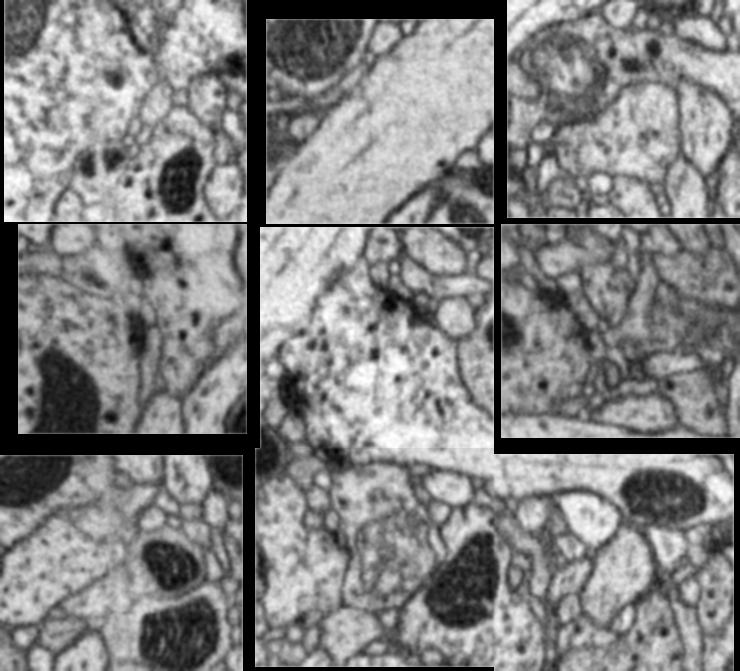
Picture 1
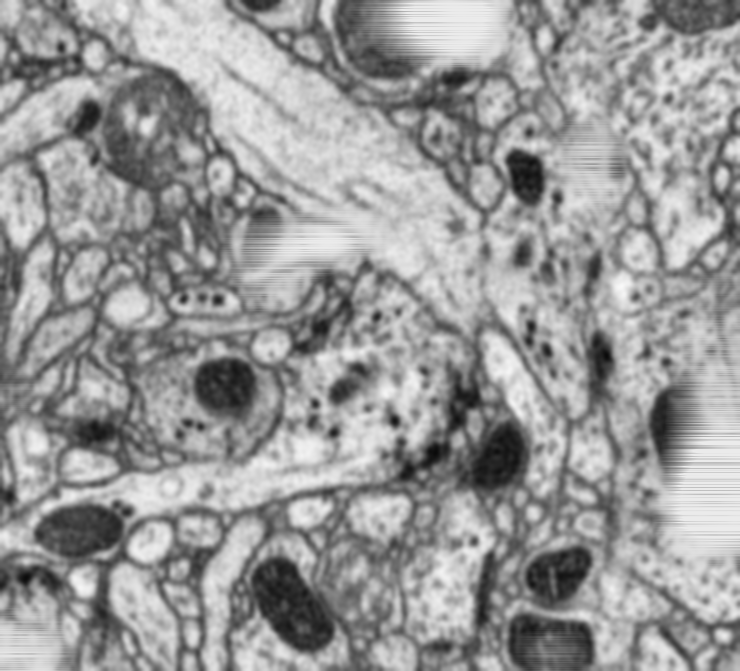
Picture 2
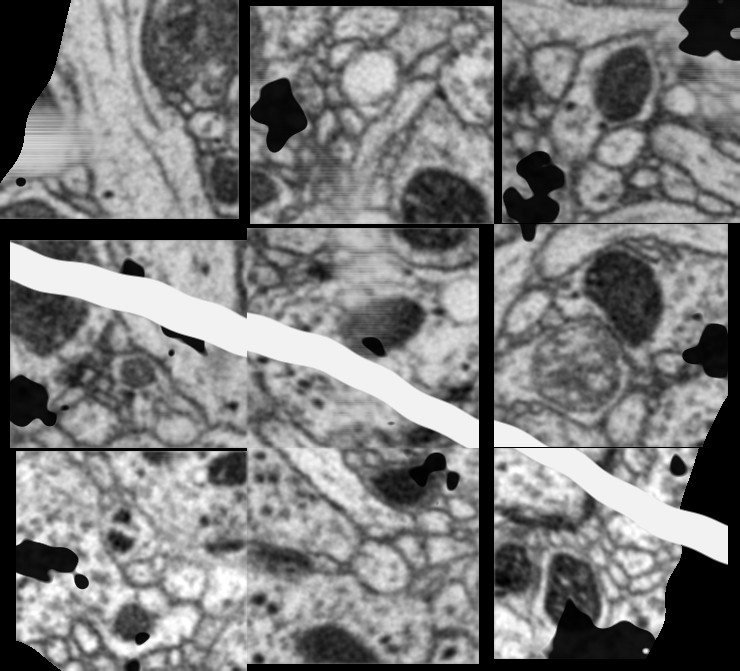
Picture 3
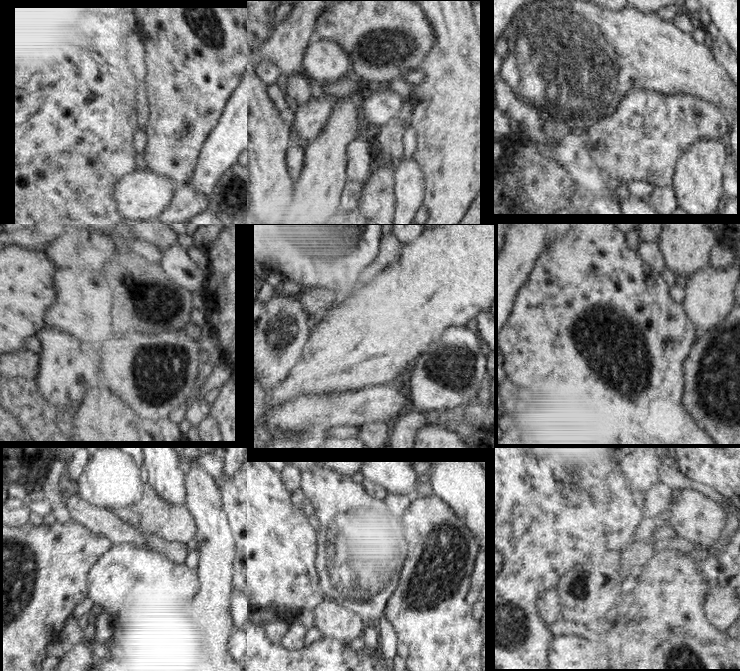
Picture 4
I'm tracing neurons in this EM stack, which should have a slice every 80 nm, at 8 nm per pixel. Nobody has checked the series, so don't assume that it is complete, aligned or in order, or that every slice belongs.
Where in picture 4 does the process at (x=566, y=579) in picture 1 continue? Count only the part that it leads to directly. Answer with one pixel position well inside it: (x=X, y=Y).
(x=312, y=120)

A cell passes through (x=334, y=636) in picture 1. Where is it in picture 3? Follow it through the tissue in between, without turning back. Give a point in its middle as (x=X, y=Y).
(x=625, y=421)

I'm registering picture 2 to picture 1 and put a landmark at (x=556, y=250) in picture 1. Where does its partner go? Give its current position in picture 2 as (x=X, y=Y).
(x=165, y=308)

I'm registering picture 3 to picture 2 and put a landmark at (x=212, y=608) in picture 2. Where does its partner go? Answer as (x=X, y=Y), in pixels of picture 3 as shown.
(x=683, y=217)

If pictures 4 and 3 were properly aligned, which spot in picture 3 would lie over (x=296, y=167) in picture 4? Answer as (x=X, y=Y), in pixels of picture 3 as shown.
(x=720, y=205)

